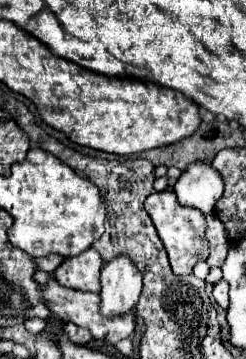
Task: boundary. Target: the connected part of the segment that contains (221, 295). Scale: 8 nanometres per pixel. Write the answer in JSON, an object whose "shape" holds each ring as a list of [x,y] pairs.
{"shape":[[[219,280],[217,284],[215,284],[215,288],[213,288],[213,298],[215,298],[215,302],[221,306],[221,308],[229,308],[229,284],[225,282],[225,280]]]}

